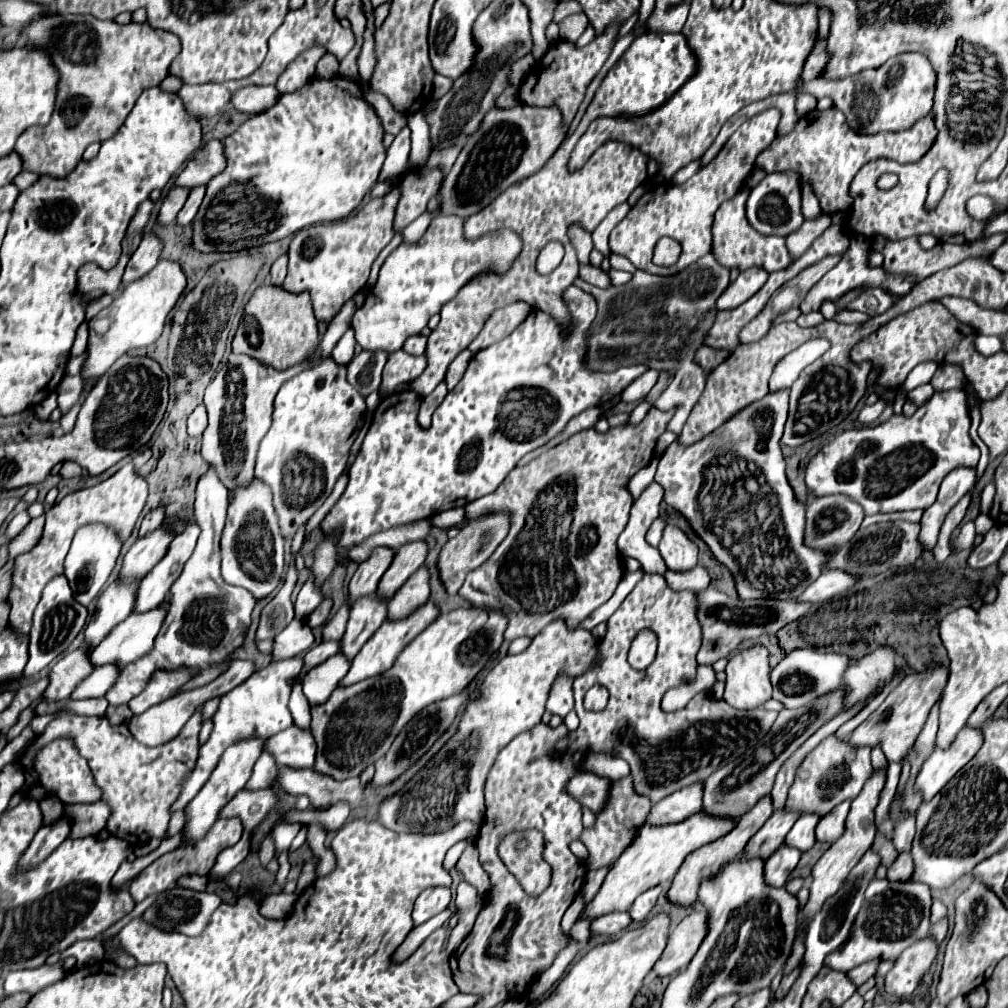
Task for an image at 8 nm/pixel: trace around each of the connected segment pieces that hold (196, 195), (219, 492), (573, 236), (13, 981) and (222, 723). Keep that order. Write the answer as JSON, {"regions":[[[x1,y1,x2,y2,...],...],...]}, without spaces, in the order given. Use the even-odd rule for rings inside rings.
{"regions":[[[194,187,194,189,190,191,190,195,188,195,184,207,182,207,182,211,180,211,178,217,176,217,176,225,184,227,184,225,188,225,188,223,194,219,196,211,198,211,198,207,200,207,200,203,202,203,204,193,206,193,206,187]],[[210,467,198,481,196,501,194,501,194,519,198,523,200,537,192,557,186,561,182,575,170,589,170,611,164,619,164,625,156,637,154,649,142,659,130,663,126,671,120,673,116,683,104,695,110,705,128,703,146,687,150,675,158,669,178,669,178,667,196,667,204,669,210,663,226,659,236,647,242,645,244,633,250,625,250,611,256,599,240,587,228,585,220,575,220,533,226,521,228,507,228,489,220,481,214,467]],[[572,225,570,231,568,231,568,237,574,245,574,249,578,251,578,261,580,264,585,264,585,259,590,257,590,251,592,251,592,235,586,232,586,229,578,227,578,225]],[[60,961,54,965,42,965,42,967,28,969,28,971,14,971,14,973,8,973,4,981,4,991,6,995,14,995,20,991,28,991,34,995,40,989,60,981,62,977,64,977,64,969]],[[294,657,290,661,270,663,268,669,254,671,246,683,234,687,230,693,226,693,220,699,220,707,214,715,214,729,210,733,210,739,200,747,200,757,198,757,194,769,186,775,184,783,182,783,180,797,170,807,170,813,184,809,190,803,190,799,196,797,196,793,208,781,210,773,214,771,222,753,228,747,240,743,242,739,266,739,266,737,276,735,278,731,284,731,294,724,288,709,288,702,292,690,291,683,300,669,302,669,302,657],[274,725,278,725,278,727,274,727]]]}

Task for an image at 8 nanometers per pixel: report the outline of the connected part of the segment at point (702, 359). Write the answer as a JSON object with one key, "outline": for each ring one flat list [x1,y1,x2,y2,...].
{"outline":[[702,345,702,347,698,347,698,351,696,351,694,363,700,365,700,367,704,369,704,373,710,373,714,367,718,367,718,363,722,363,722,359,710,359,710,347]]}

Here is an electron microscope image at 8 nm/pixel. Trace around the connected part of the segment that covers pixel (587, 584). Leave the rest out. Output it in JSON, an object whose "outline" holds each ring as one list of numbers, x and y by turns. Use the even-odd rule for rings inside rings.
{"outline":[[650,407,640,425,620,425,608,429,606,433,584,429,532,459,524,467,514,467,494,493,466,505,466,521,496,513,498,509,510,515,508,537,496,547,484,565,468,573,458,591,458,595,468,599,472,607,498,609,506,613,506,643,514,641,516,637,534,637,554,617,566,619,568,629,574,631,592,611,612,597,616,583,620,583,624,575,622,555,616,549,616,539,626,525,628,511,634,503,632,495,628,493,628,481,636,471,650,463,650,451,654,449,656,439,666,431,668,419,670,413]]}

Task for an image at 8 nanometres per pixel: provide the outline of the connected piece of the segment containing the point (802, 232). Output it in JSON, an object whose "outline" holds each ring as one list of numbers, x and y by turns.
{"outline":[[824,213,820,219,816,219,816,221,806,221,794,235,786,237,786,247,788,247,790,257,792,257,792,259,798,259,830,223,832,223,830,215]]}

